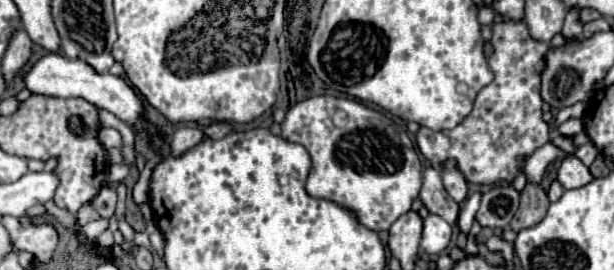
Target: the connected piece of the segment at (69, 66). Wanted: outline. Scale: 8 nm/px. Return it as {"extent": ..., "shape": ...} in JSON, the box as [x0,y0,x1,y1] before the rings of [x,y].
{"extent":[25,54,151,138],"shape":[[[45,54],[25,76],[25,86],[33,94],[45,94],[45,96],[59,96],[59,98],[85,98],[97,108],[105,108],[129,126],[133,126],[143,138],[149,136],[151,132],[145,130],[145,124],[141,120],[143,108],[141,100],[135,94],[135,90],[129,86],[129,82],[121,76],[113,74],[97,74],[89,64],[81,60],[67,60],[65,56],[59,54]]]}

